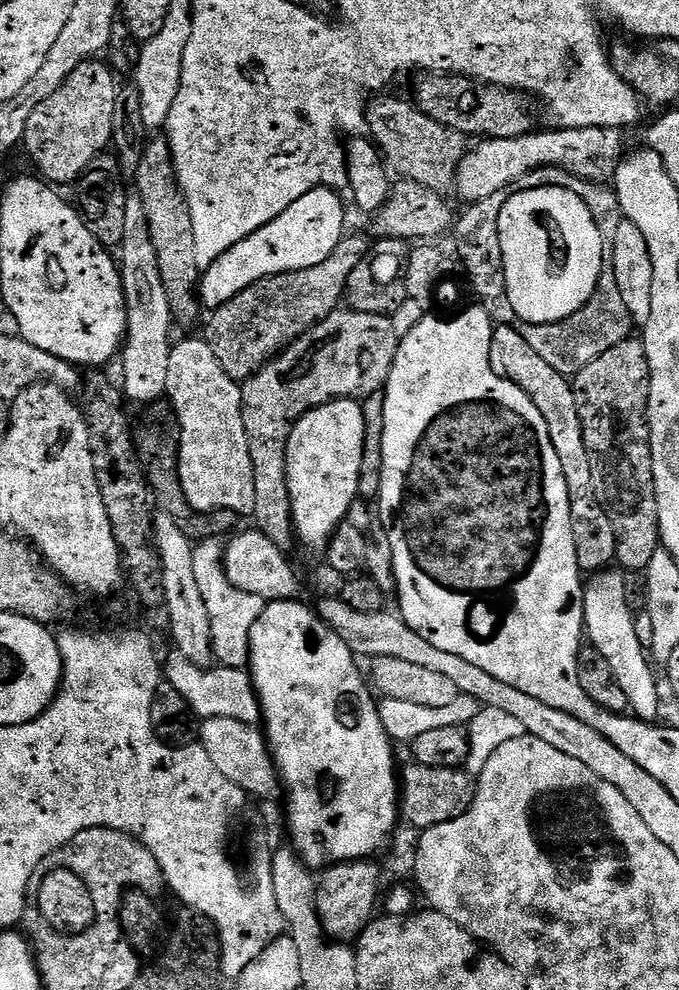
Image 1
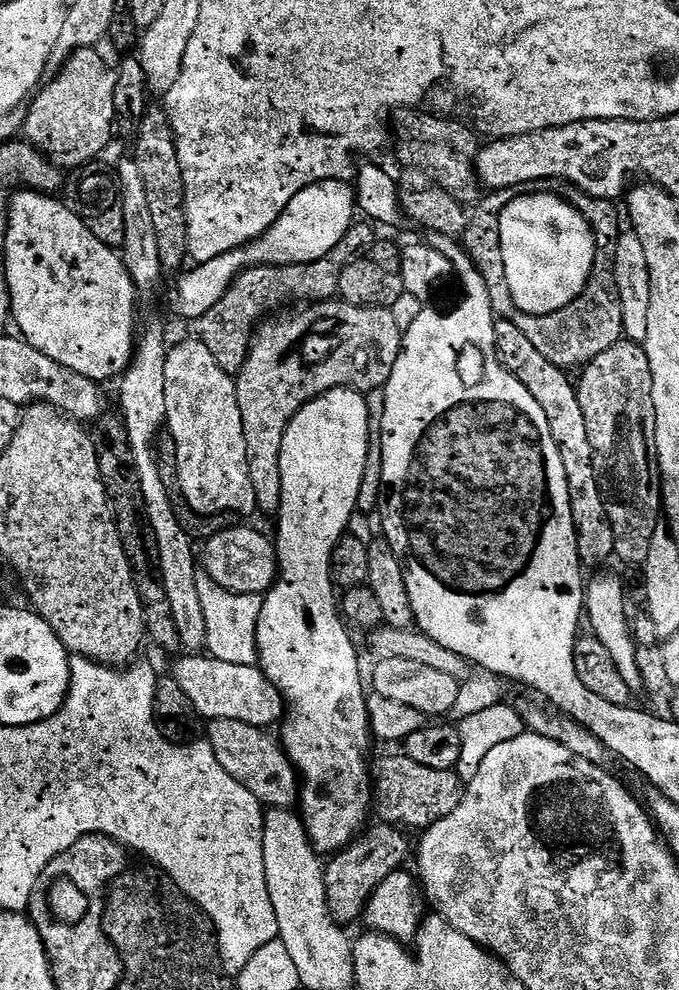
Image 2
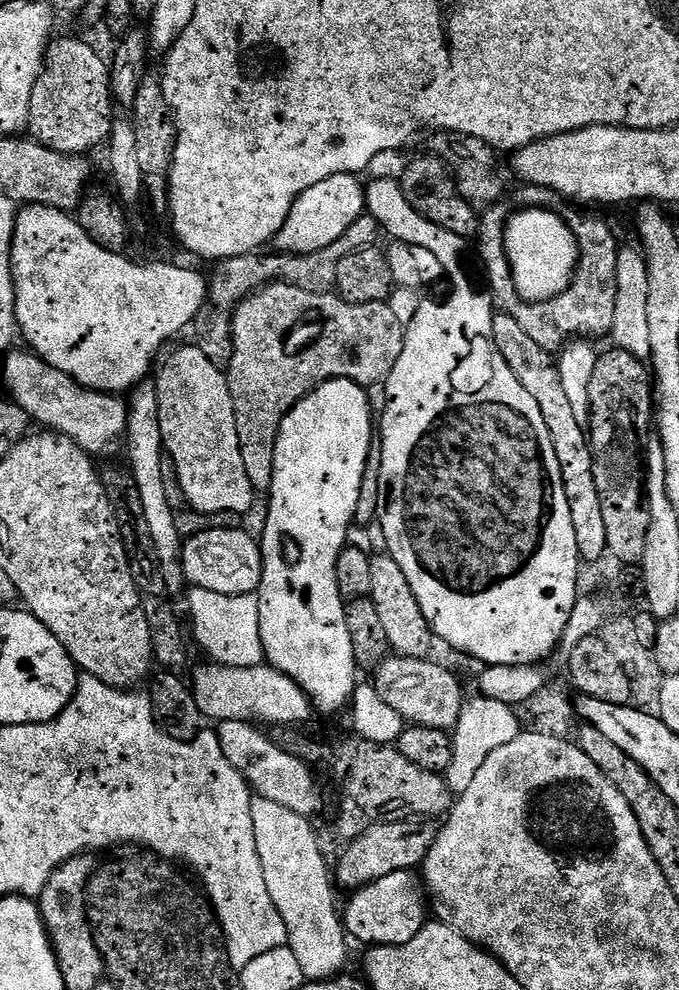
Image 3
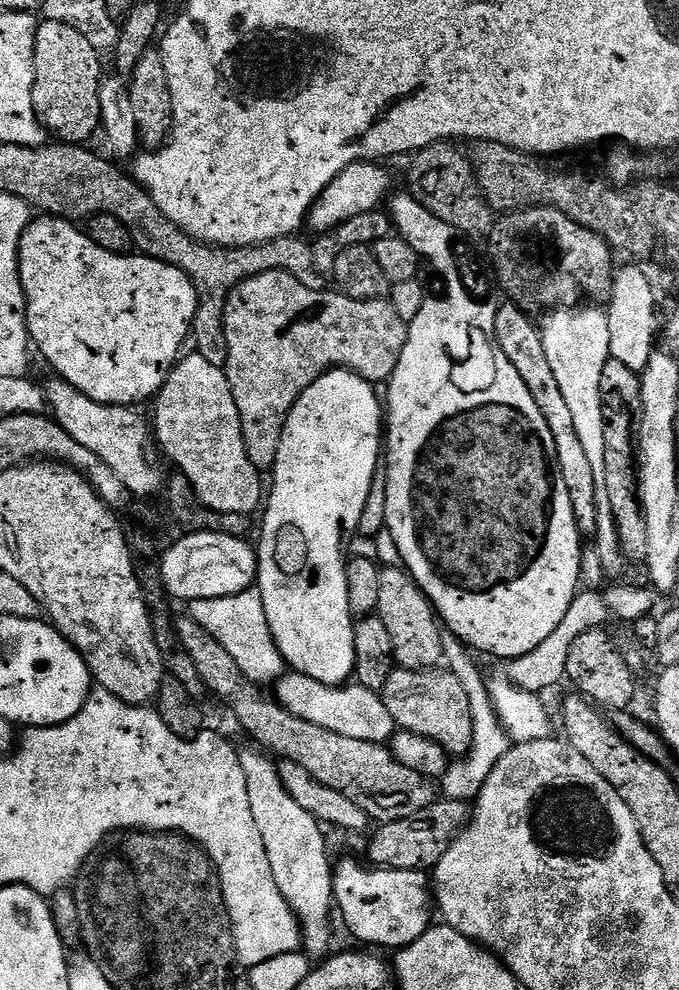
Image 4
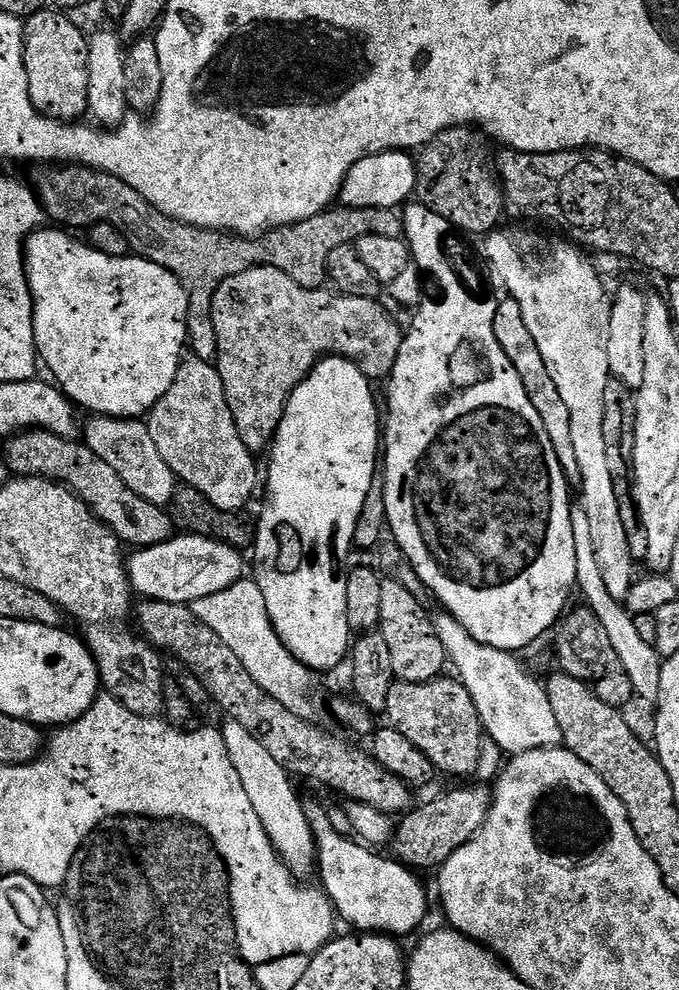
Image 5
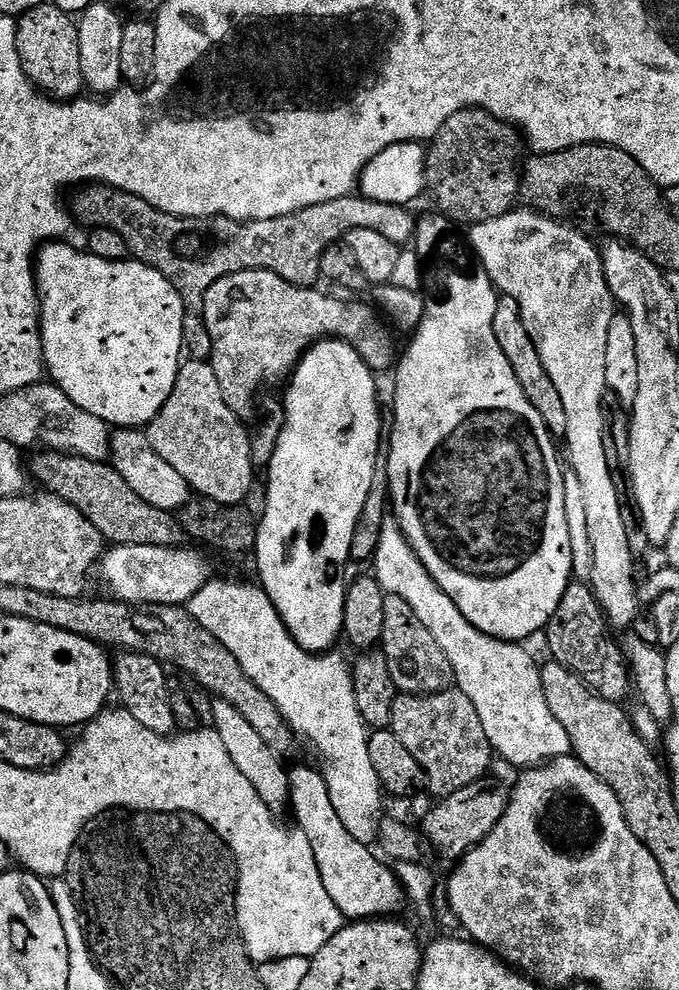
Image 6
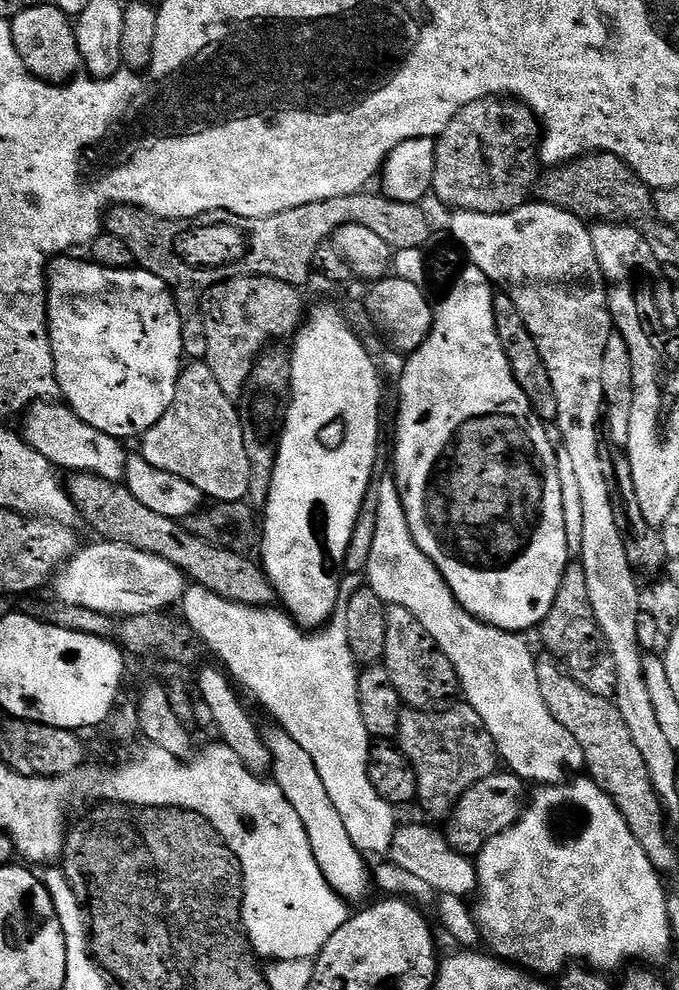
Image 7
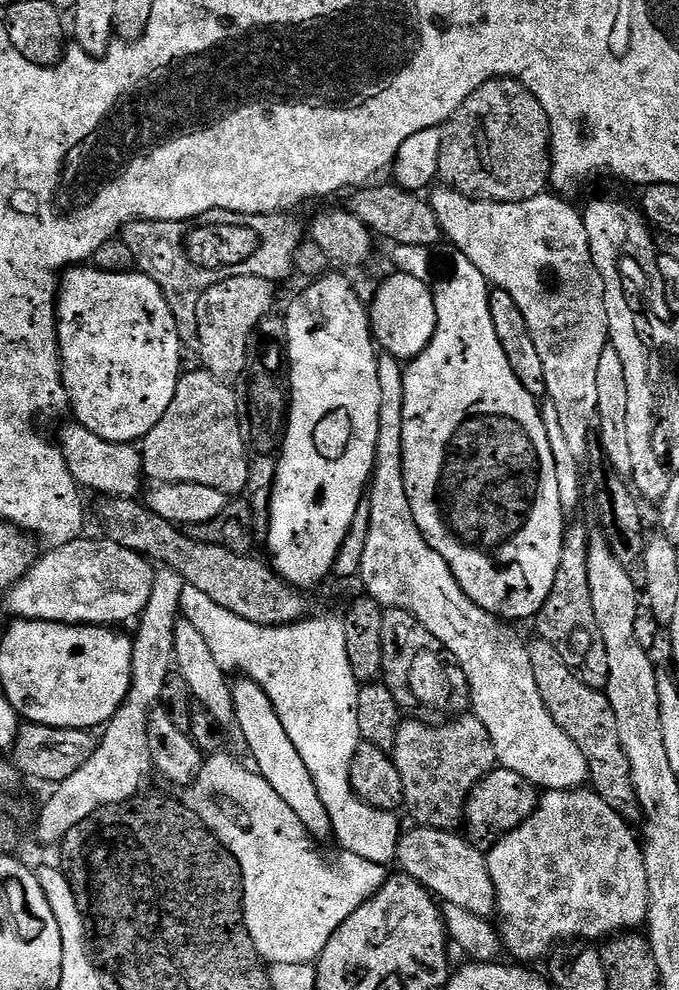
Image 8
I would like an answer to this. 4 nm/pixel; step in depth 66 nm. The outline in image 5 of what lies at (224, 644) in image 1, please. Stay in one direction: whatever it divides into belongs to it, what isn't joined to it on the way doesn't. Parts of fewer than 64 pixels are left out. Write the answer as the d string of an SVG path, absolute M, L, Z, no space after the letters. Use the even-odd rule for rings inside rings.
M242 579L226 590L218 590L218 594L210 594L210 598L198 598L198 602L190 607L195 616L202 618L202 622L206 622L206 626L210 626L210 630L234 650L238 662L246 666L250 678L254 678L266 694L274 694L274 698L294 714L305 718L313 715L312 700L308 695L312 692L314 673L292 656L282 638L278 638L266 610L266 598L262 598L262 590L255 579Z

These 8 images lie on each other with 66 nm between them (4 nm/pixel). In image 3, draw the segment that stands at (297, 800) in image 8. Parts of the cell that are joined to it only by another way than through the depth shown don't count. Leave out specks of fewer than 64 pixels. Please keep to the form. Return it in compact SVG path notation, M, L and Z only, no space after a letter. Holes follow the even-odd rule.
M411 871L386 874L386 878L357 888L349 896L352 897L348 900L348 909L345 907L342 912L344 926L347 935L353 941L361 940L364 946L410 942L414 934L422 931L430 916L425 885L421 877Z

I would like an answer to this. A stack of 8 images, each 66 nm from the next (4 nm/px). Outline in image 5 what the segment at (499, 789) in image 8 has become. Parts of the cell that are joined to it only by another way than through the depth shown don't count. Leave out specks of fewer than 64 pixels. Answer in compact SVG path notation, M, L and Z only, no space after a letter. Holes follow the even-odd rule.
M476 782L473 785L473 788L456 788L453 792L422 805L421 808L413 807L401 819L405 820L395 825L390 845L391 851L396 851L393 852L395 859L413 870L421 870L420 868L436 870L448 861L454 850L466 846L466 842L470 842L470 838L474 838L474 834L482 830L492 808L494 795L493 789L483 783Z

